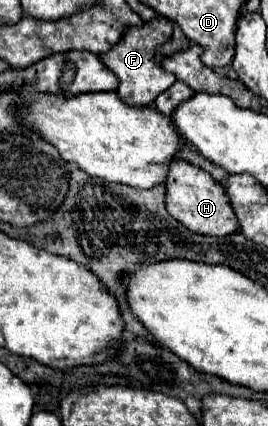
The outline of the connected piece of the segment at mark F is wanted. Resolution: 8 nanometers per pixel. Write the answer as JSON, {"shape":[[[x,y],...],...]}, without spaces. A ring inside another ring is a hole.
{"shape":[[[158,16],[150,22],[144,22],[144,26],[130,26],[120,42],[116,46],[112,46],[112,50],[100,54],[100,60],[102,64],[114,72],[120,80],[120,86],[118,86],[118,96],[132,104],[132,106],[148,106],[154,102],[154,98],[158,94],[162,94],[166,88],[170,88],[174,82],[176,82],[176,76],[162,70],[156,62],[154,62],[154,48],[164,44],[172,34],[172,26],[170,26],[170,20],[164,18],[164,16]]]}

